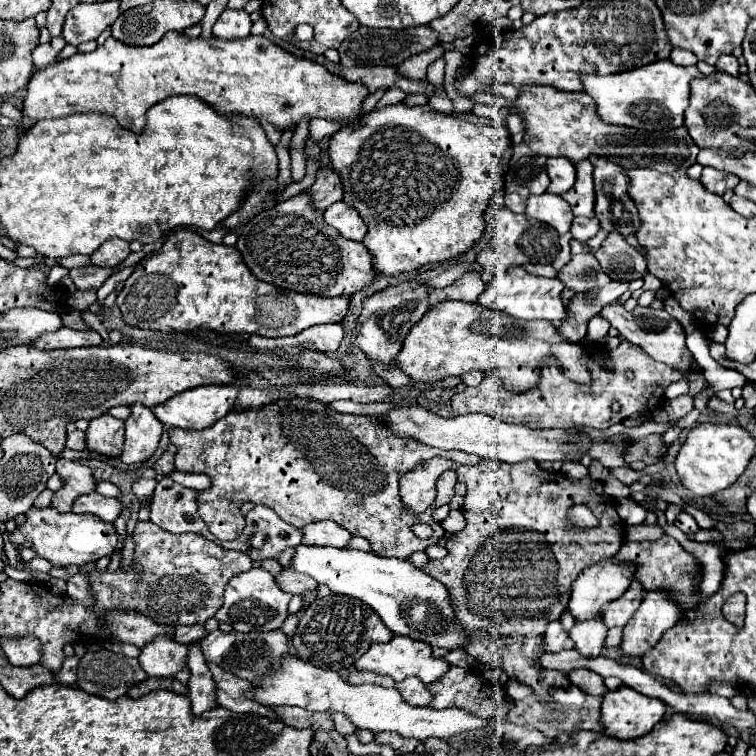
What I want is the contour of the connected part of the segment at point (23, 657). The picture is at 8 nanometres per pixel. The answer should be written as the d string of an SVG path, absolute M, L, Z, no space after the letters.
M17 637L17 639L1 639L1 649L11 665L29 667L39 663L41 659L41 643L37 637Z

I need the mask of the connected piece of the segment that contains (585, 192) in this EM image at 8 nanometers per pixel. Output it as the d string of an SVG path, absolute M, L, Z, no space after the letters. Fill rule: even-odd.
M577 161L577 181L575 185L561 195L569 205L573 215L583 215L583 217L593 217L593 205L595 205L595 193L593 193L593 165L585 161Z

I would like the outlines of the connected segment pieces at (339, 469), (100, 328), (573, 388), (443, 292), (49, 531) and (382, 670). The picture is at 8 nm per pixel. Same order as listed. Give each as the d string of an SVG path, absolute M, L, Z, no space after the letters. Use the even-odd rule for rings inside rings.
M291 399L291 401L277 401L273 405L267 405L263 409L251 409L241 413L229 413L217 423L213 423L207 429L191 431L191 429L169 429L169 439L177 447L175 467L185 473L205 473L211 477L213 485L199 493L199 515L207 523L209 531L221 539L237 539L245 527L245 519L241 513L241 505L245 501L261 503L269 509L273 509L283 521L289 525L301 529L309 523L331 519L339 523L343 529L347 529L351 535L359 535L367 539L373 547L373 553L379 557L399 557L409 559L415 551L425 551L431 545L437 545L437 541L445 535L441 523L437 523L431 513L449 503L453 493L455 471L445 471L437 479L437 499L435 503L421 515L409 515L401 503L399 497L399 473L411 471L419 463L431 459L431 457L445 457L455 463L465 465L477 465L481 457L469 455L465 451L445 451L429 447L415 439L405 439L393 435L387 427L381 423L365 417L365 415L341 415L335 411L329 411L319 401L307 401L307 399ZM415 523L427 523L433 527L433 537L427 541L421 541L415 537L411 527Z
M89 310L81 311L83 320L95 331L97 331L105 341L107 341L107 330L100 322L96 314L91 313Z
M621 341L617 349L609 351L609 357L615 365L615 371L605 371L589 357L591 363L591 377L593 383L579 385L567 379L561 379L557 373L557 367L541 369L541 383L527 391L527 393L513 393L507 391L493 373L487 373L485 379L479 383L479 387L467 387L463 393L453 395L451 399L451 413L453 415L469 415L477 413L477 395L479 395L479 413L497 417L505 423L521 423L535 429L549 429L549 427L593 427L593 429L607 429L613 423L621 423L627 417L631 417L637 411L653 411L659 401L661 407L665 403L663 391L673 381L679 381L683 377L681 371L667 367L665 363L659 363L651 359L641 347ZM631 369L635 373L635 379L627 379L625 371ZM617 401L621 405L619 411L613 411L611 405Z
M467 271L463 273L453 285L445 289L435 289L429 293L429 305L435 307L441 301L447 299L459 299L459 301L469 301L475 303L477 297L483 293L483 281L477 271Z
M31 507L27 511L25 525L21 529L15 529L15 533L9 535L9 539L19 545L23 545L23 541L29 539L37 555L43 555L51 565L69 567L69 565L85 565L105 555L111 555L117 543L117 533L113 523L105 523L93 515L57 513L53 507L45 507L45 509Z
M395 635L389 643L373 643L369 647L369 651L355 661L355 667L357 669L375 671L377 675L389 675L395 681L403 681L405 677L415 675L415 677L419 677L427 685L427 683L437 681L443 673L447 673L451 665L445 659L433 657L433 651L431 651L431 647L427 643L415 641L415 639L405 637L405 635Z

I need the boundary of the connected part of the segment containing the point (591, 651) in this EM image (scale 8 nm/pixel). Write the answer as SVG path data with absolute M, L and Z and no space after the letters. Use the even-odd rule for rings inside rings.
M597 615L597 619L589 619L585 623L575 623L573 629L569 631L571 639L575 641L575 649L583 653L585 657L597 657L603 647L605 647L605 637L607 637L607 627Z

